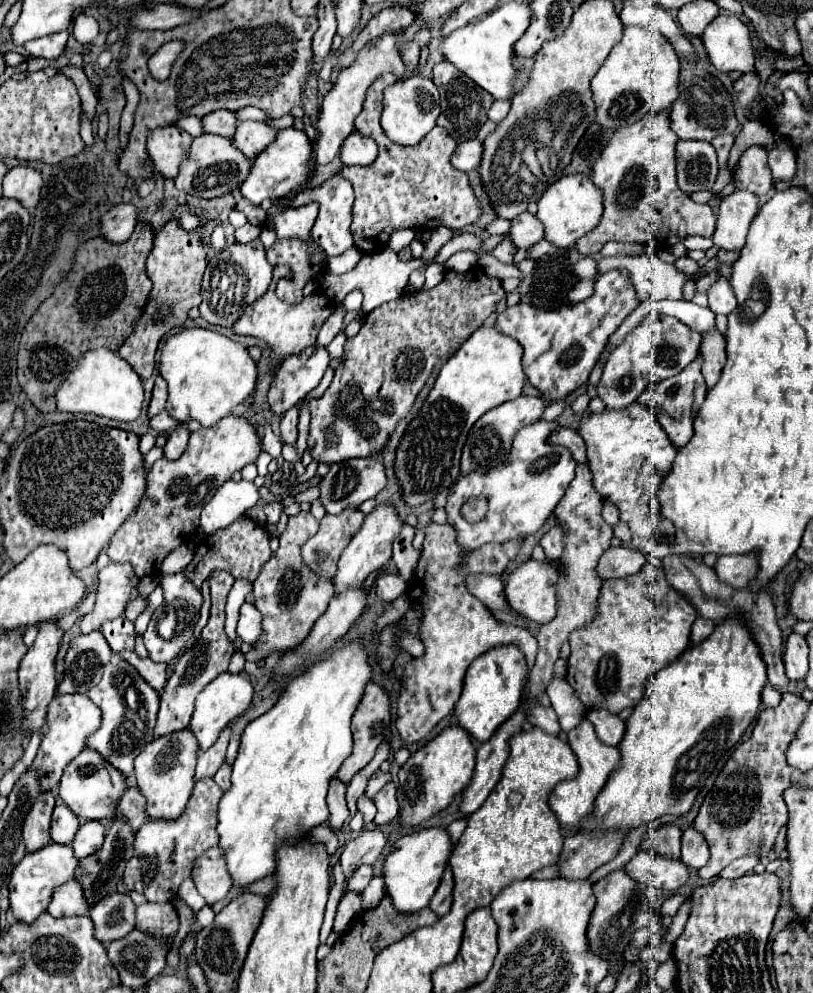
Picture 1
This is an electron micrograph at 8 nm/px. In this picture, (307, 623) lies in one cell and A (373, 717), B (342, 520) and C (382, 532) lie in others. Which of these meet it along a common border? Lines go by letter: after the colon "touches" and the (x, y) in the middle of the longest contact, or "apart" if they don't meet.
A: apart
B: touches (306, 562)
C: touches (334, 585)

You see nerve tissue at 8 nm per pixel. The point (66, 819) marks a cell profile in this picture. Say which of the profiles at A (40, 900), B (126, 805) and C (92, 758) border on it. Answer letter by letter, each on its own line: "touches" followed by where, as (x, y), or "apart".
A: touches (61, 843)
B: apart
C: touches (69, 808)

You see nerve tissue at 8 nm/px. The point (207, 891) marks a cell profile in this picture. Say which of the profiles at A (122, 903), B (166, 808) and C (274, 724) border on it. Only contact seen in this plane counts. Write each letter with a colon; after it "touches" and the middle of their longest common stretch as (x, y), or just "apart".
A: apart
B: apart
C: touches (226, 865)

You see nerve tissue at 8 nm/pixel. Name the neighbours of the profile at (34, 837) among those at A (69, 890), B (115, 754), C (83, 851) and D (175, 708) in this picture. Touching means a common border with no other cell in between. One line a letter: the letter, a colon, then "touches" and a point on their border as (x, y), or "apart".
A: apart
B: apart
C: apart
D: apart

